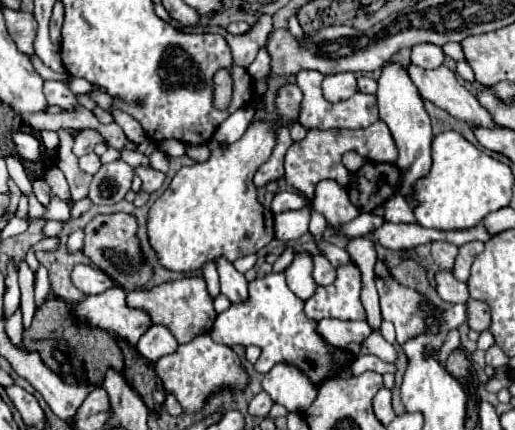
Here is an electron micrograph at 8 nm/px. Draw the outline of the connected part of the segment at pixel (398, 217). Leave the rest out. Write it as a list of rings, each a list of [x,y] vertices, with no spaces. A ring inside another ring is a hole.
[[[394,194],[392,198],[388,198],[384,202],[384,222],[410,224],[412,220],[414,220],[412,218],[412,210],[408,208],[408,202],[400,194]]]

